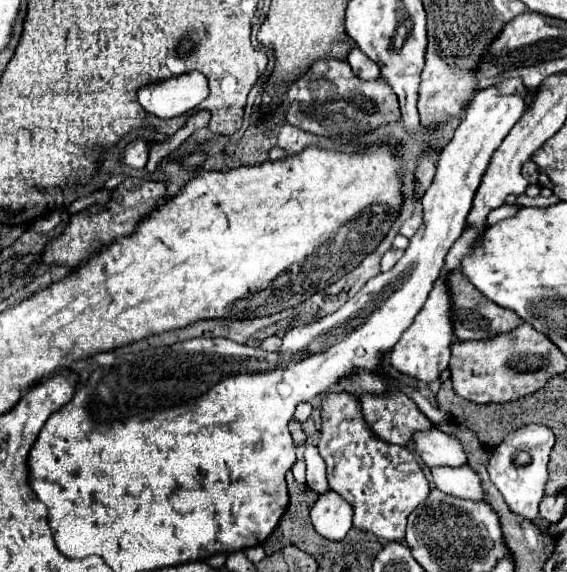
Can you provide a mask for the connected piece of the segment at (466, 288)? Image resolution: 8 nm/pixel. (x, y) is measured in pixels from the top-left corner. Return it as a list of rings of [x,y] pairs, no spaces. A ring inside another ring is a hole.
[[[452,270],[446,278],[448,284],[448,294],[452,300],[452,328],[454,328],[454,336],[458,340],[474,340],[474,338],[494,338],[498,334],[506,334],[512,328],[516,328],[520,324],[520,318],[506,310],[506,308],[498,308],[496,304],[492,304],[490,300],[486,300],[474,286],[470,286],[470,282],[462,276],[462,272]]]

